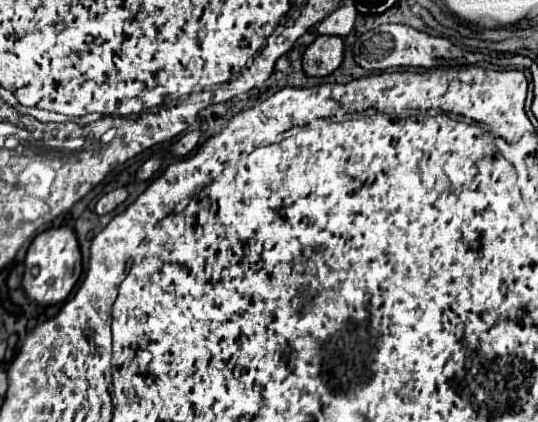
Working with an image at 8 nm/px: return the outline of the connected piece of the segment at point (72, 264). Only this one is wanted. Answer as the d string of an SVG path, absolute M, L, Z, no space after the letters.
M70 227L46 229L40 235L36 235L26 255L26 273L22 279L22 285L30 299L34 299L40 305L54 305L58 301L64 301L74 289L80 275L82 275L82 253L78 237Z

